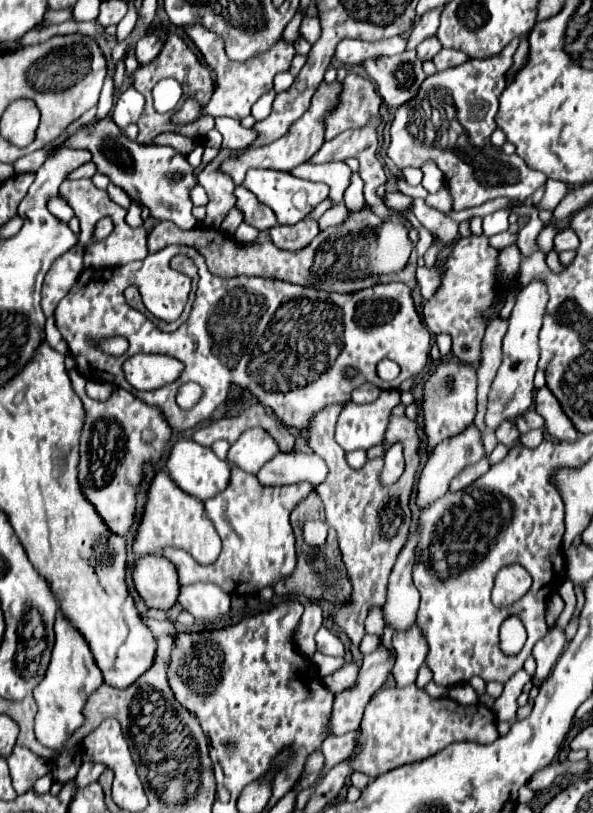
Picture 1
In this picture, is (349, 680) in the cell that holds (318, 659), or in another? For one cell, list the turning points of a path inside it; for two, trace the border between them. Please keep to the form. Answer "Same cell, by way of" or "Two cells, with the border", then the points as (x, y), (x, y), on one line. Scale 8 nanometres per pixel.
Two cells, with the border (321, 677), (337, 672), (337, 670), (343, 668), (343, 666), (345, 666), (345, 664), (348, 661)

